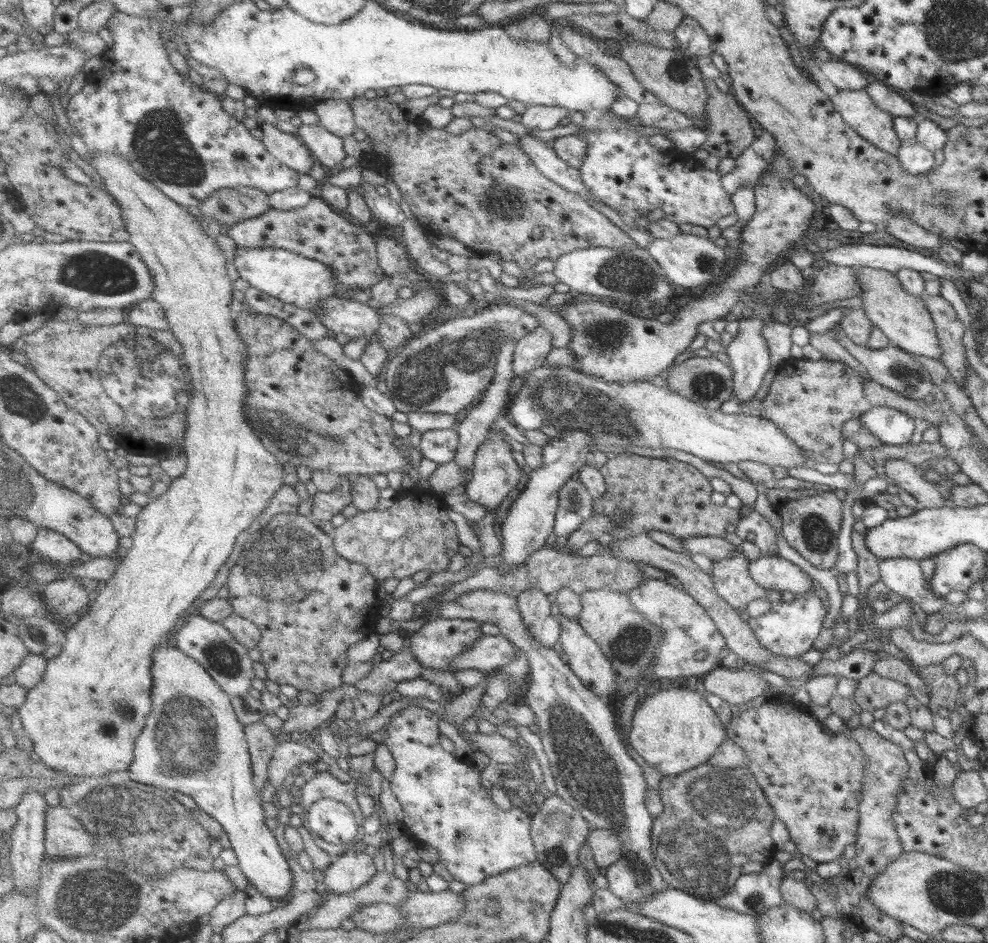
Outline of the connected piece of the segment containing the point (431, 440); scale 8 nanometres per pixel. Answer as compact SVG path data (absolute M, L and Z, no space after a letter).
M457 428L434 429L423 433L420 452L438 464L456 460L461 448L461 436Z

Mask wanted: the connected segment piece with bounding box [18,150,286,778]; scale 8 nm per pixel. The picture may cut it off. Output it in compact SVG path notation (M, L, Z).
M91 152L91 161L95 170L104 179L105 186L109 193L119 201L123 207L123 213L127 219L127 229L130 231L130 243L133 243L138 251L142 254L148 267L152 271L154 280L157 284L153 298L164 305L167 312L168 320L171 328L178 337L178 340L185 346L185 357L191 376L194 377L194 398L190 403L190 428L187 432L185 440L186 457L189 460L189 467L183 477L178 477L170 484L169 489L163 495L151 500L140 512L137 519L137 529L132 539L134 545L132 549L126 550L120 556L121 563L117 568L116 576L112 580L103 582L95 593L93 602L85 613L82 613L75 619L75 624L66 629L63 642L63 650L61 654L54 657L48 662L48 671L46 677L38 687L29 690L29 697L26 704L19 709L26 731L29 733L34 750L40 756L42 762L46 763L51 769L67 772L68 774L77 774L78 776L103 778L107 777L110 772L118 772L118 770L129 770L133 762L137 760L137 743L141 734L144 734L147 728L147 718L154 710L153 688L154 688L154 654L156 650L160 650L166 643L174 643L173 636L183 625L183 621L188 616L188 610L214 585L219 573L229 562L237 548L237 540L245 534L245 532L254 524L257 518L260 518L265 510L269 508L277 492L285 485L286 470L284 470L283 462L274 454L266 445L262 438L259 437L257 430L253 427L253 423L247 417L249 406L246 399L250 397L247 382L247 358L249 358L249 348L246 341L242 338L241 332L236 327L236 315L232 313L232 302L235 298L235 280L230 278L228 274L228 258L224 254L224 250L220 248L220 244L212 238L199 220L190 213L187 206L182 203L168 198L158 186L154 186L150 180L146 180L144 176L140 176L132 163L120 152L112 152L112 154L102 154L102 152Z

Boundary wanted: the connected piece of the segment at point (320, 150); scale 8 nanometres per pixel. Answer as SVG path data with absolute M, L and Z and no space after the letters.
M302 125L298 128L297 135L327 171L340 166L349 156L346 139L326 130L324 126Z

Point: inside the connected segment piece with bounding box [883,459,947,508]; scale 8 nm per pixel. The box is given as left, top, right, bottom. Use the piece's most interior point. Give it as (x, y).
(903, 474)

